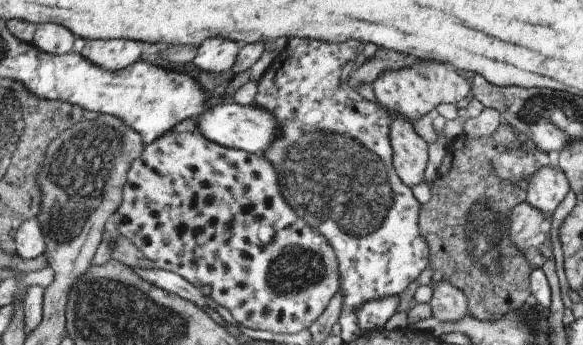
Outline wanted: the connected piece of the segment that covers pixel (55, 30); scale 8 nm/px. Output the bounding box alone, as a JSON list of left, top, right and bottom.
[34,23,76,55]

